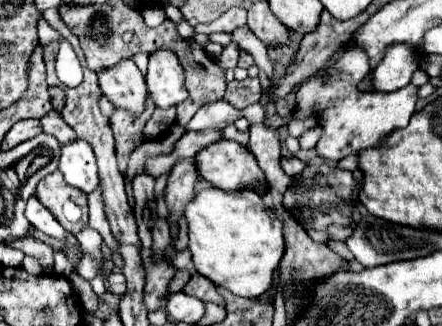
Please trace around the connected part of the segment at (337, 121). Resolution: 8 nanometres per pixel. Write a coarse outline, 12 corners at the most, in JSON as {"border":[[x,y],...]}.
{"border":[[341,49],[299,87],[291,117],[317,117],[337,163],[407,127],[413,83],[361,93],[367,51]]}

